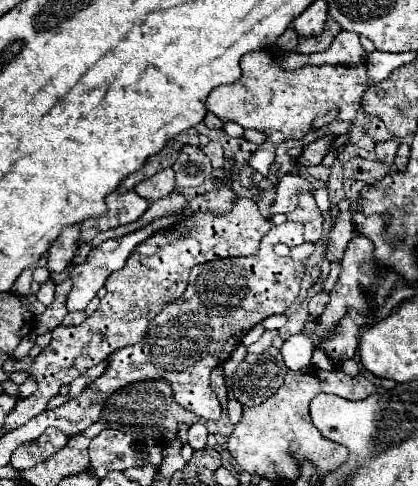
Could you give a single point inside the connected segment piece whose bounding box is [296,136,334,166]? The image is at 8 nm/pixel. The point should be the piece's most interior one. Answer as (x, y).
(312, 154)

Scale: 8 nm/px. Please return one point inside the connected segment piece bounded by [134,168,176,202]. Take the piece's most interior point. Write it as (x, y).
(162, 183)

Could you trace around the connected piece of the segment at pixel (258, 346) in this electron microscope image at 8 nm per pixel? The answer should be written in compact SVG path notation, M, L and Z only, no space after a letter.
M277 330L265 331L254 344L247 347L248 353L260 354L266 352L272 346L273 337L277 335Z

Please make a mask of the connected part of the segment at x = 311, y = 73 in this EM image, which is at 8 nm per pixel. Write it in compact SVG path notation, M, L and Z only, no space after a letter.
M262 50L262 52L248 52L242 56L242 78L234 84L228 86L218 86L214 88L208 98L206 98L206 108L208 112L216 114L222 122L236 122L244 128L252 128L252 130L260 130L268 136L268 140L256 150L254 158L250 160L250 166L266 177L269 173L272 162L275 161L276 144L280 144L282 140L288 138L304 138L308 132L314 130L314 120L318 116L324 116L332 110L338 110L336 120L338 122L352 122L358 114L360 108L360 98L366 90L366 82L368 82L368 74L366 74L366 66L304 66L304 68L296 68L296 70L282 70L278 64L278 58L270 54L270 50Z

